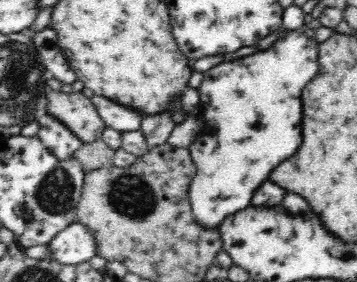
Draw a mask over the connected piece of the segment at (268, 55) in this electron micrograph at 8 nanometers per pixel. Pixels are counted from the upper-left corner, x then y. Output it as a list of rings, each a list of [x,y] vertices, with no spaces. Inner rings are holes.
[[[302,25],[297,29],[284,29],[284,31],[281,31],[278,39],[265,50],[257,50],[253,54],[230,62],[220,62],[214,67],[211,67],[208,71],[203,72],[203,80],[197,90],[200,94],[198,108],[202,115],[202,120],[204,120],[204,127],[202,128],[202,131],[198,133],[198,137],[192,141],[192,145],[187,147],[187,150],[190,152],[192,162],[196,167],[196,174],[189,185],[190,204],[192,204],[192,212],[194,212],[194,216],[202,222],[202,226],[205,227],[205,230],[218,229],[218,225],[220,225],[229,215],[242,211],[242,209],[248,207],[252,203],[252,197],[254,197],[255,191],[266,180],[271,180],[271,174],[274,172],[274,169],[276,169],[280,163],[284,163],[286,159],[290,159],[290,157],[302,147],[302,129],[300,129],[300,127],[302,127],[302,117],[304,112],[303,89],[319,70],[318,53],[319,42],[314,36],[314,30],[308,28],[306,25]]]

